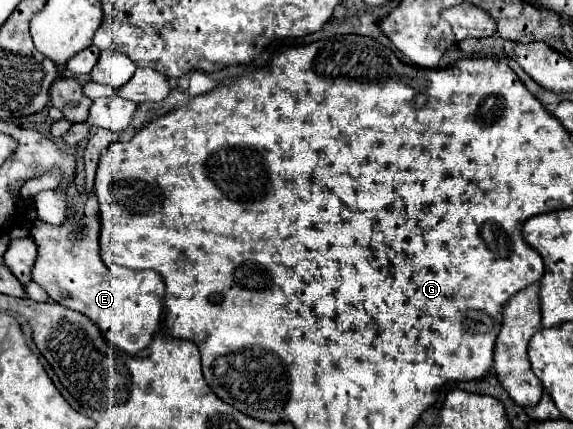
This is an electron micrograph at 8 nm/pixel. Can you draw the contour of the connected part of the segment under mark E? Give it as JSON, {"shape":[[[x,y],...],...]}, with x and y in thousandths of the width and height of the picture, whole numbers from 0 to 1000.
{"shape":[[[129,494],[105,531],[63,513],[56,555],[66,569],[56,653],[63,653],[91,699],[150,732],[199,807],[230,830],[265,797],[283,751],[286,653],[265,629],[223,629],[204,618],[204,629],[195,634],[175,597],[171,508],[154,513]]]}

